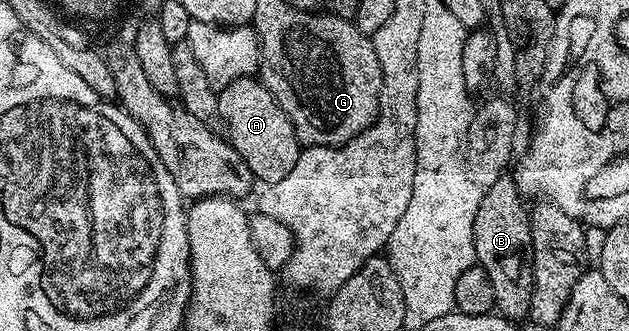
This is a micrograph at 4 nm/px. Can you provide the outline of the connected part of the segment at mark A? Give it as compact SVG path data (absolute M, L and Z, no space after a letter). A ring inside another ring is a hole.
M244 76L220 89L217 94L217 114L220 123L225 123L224 131L229 143L239 158L247 162L254 178L264 180L263 184L268 186L291 174L291 166L295 166L301 157L303 145L291 126L291 118L287 118L271 90L267 90L260 79Z

